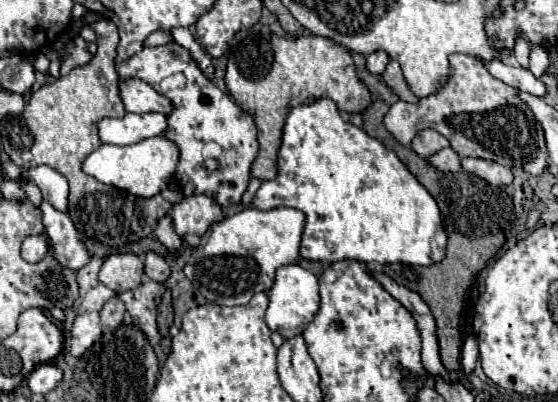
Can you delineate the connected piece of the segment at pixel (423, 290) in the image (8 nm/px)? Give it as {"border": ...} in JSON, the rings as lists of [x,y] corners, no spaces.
{"border":[[[372,102],[370,108],[362,114],[364,118],[364,130],[382,140],[386,148],[392,148],[400,160],[408,166],[408,170],[420,180],[420,184],[436,198],[438,208],[444,218],[444,228],[448,234],[448,246],[446,246],[446,256],[442,262],[436,266],[408,266],[408,264],[386,264],[384,272],[398,284],[412,288],[422,296],[422,300],[430,306],[434,318],[436,318],[436,328],[438,328],[438,344],[440,344],[440,358],[446,370],[458,370],[460,368],[460,348],[462,348],[462,338],[458,330],[458,312],[464,306],[464,294],[470,288],[474,276],[488,264],[490,258],[496,256],[496,252],[504,244],[504,232],[500,228],[502,216],[506,208],[510,206],[510,198],[506,192],[500,188],[490,186],[488,182],[480,180],[476,174],[470,172],[442,172],[430,166],[422,156],[418,156],[412,148],[402,146],[386,128],[382,122],[382,116],[388,112],[386,102]]]}

